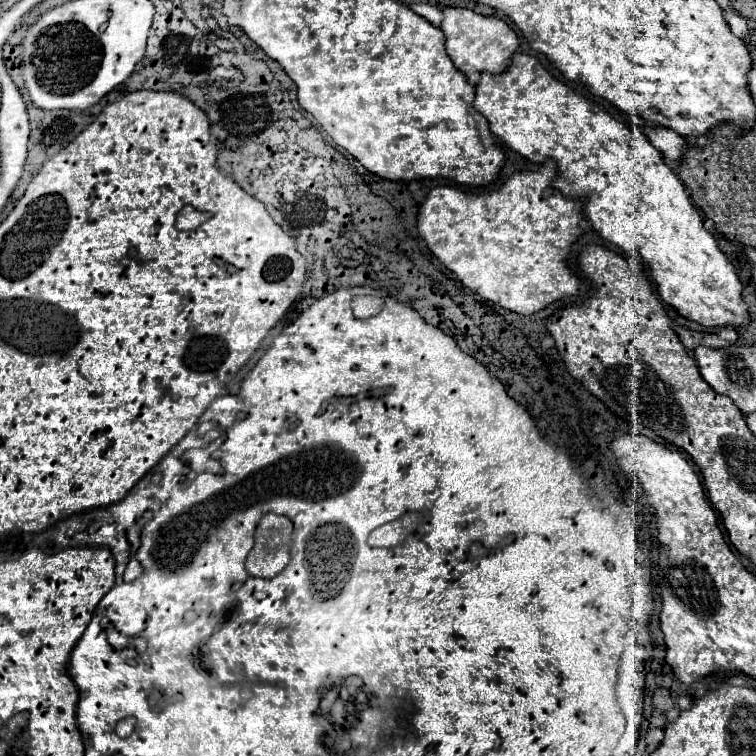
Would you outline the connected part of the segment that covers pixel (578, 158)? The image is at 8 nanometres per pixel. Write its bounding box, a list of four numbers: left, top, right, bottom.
[475,53,751,329]

